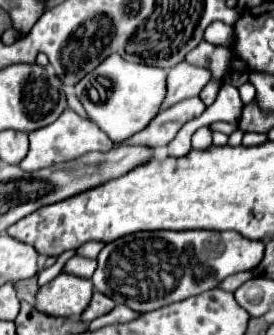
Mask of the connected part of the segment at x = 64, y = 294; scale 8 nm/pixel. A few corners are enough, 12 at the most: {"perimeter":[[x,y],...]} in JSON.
{"perimeter":[[57,275],[35,295],[51,317],[79,317],[93,283]]}

